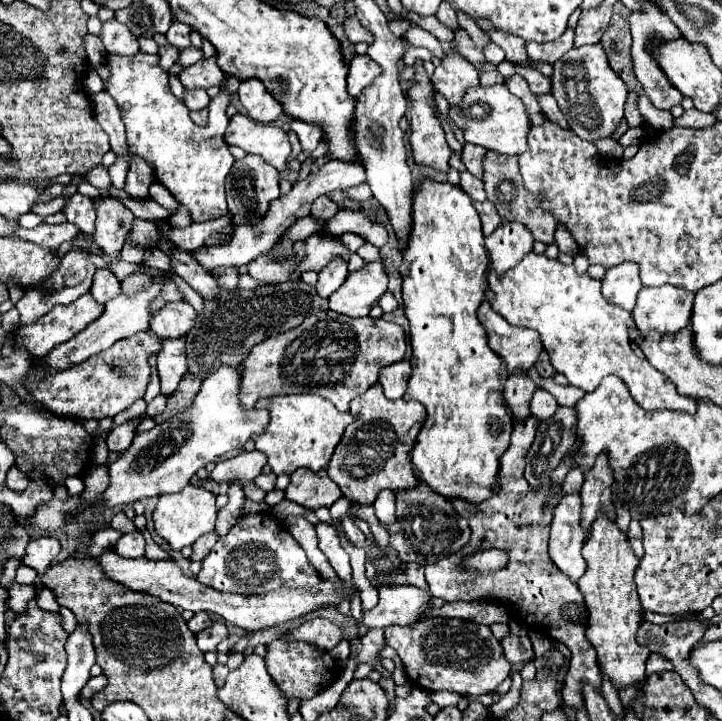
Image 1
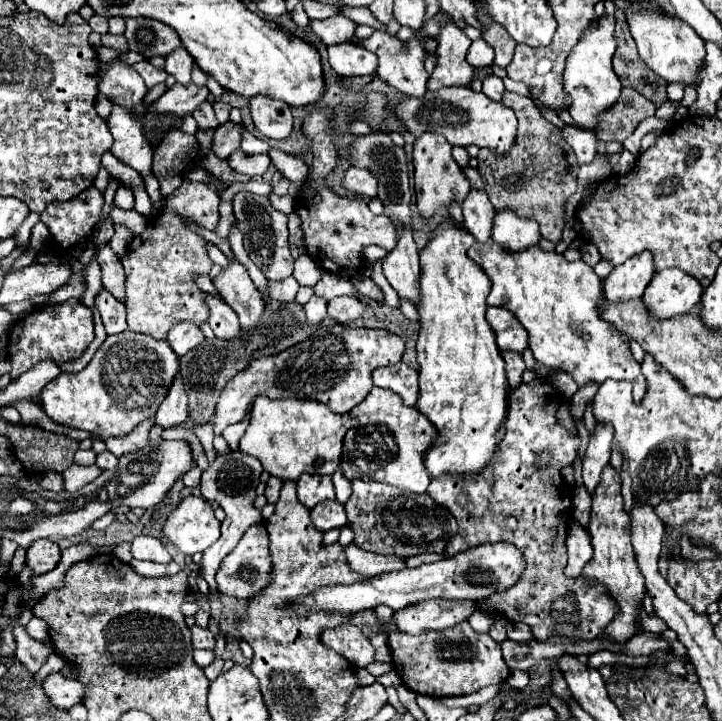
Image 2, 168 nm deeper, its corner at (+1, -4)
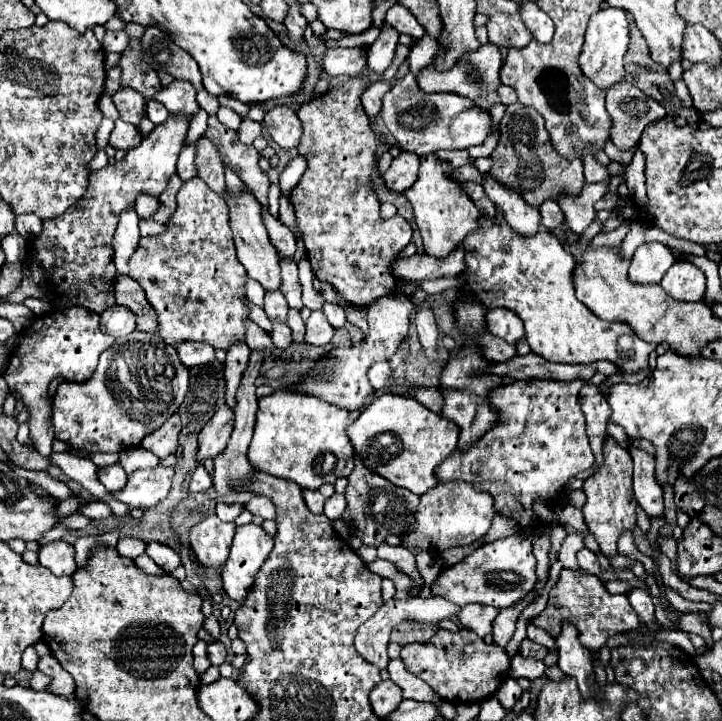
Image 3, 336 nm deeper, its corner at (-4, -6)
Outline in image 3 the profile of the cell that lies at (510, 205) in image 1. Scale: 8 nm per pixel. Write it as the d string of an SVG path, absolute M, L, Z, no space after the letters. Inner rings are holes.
M513 103L507 105L505 115L501 119L501 139L491 153L491 169L489 175L501 185L517 191L527 205L539 207L543 201L557 201L561 195L577 197L585 185L583 177L583 161L581 159L563 159L555 147L551 147L551 139L547 135L543 117L527 105Z

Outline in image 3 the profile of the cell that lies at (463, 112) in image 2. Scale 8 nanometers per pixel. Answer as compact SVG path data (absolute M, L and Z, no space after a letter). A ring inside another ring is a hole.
M407 73L387 91L383 97L381 117L401 149L415 155L427 155L441 149L469 149L473 145L481 145L493 129L489 111L475 107L471 99L459 95L425 93L419 89L417 79L411 73Z

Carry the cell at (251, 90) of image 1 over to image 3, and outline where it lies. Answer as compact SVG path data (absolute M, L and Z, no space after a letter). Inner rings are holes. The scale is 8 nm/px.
M277 105L265 113L265 129L281 149L293 149L301 139L301 123L295 111L287 105Z

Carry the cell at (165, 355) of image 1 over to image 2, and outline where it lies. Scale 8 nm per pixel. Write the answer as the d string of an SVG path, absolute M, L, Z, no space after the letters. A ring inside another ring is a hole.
M178 375L178 381L174 381L166 401L160 405L160 409L156 413L154 425L168 429L168 427L174 427L174 425L180 425L182 421L186 421L186 417L188 417L188 397L184 393L182 377Z

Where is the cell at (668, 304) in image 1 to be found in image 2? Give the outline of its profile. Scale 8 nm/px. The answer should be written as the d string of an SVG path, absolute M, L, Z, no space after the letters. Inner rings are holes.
M664 269L652 277L642 299L652 317L676 317L690 313L700 303L702 291L696 277L682 269Z

